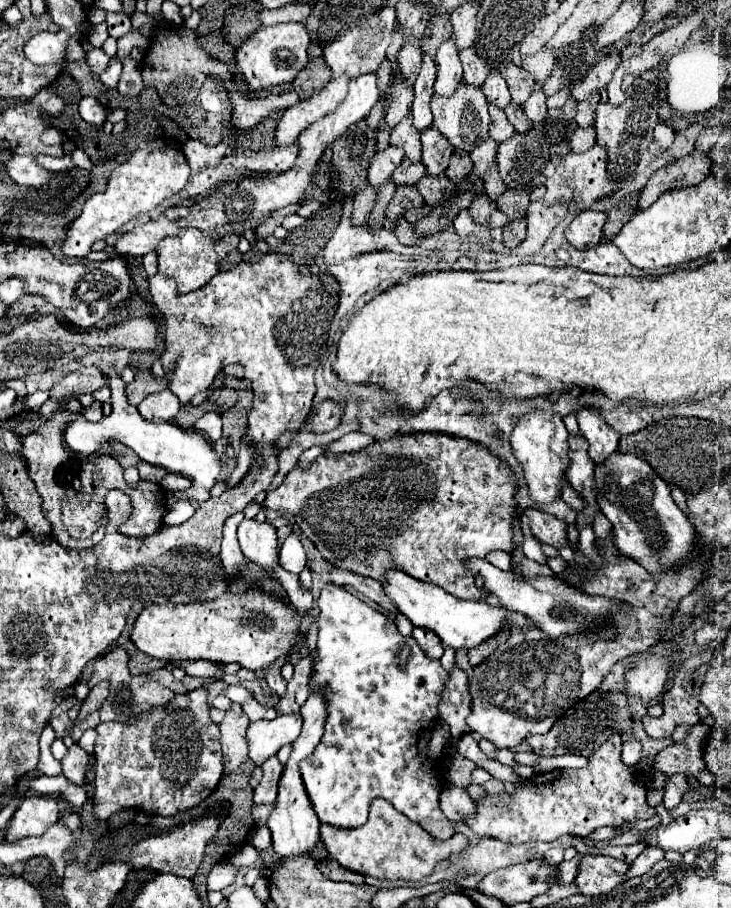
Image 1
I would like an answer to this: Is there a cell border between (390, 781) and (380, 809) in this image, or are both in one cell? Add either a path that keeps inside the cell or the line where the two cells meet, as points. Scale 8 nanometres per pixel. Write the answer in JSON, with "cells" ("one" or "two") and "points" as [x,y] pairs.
{"cells":"two","points":[[359,827],[367,822],[370,804],[376,798],[386,799],[389,803],[393,804],[397,811],[404,813],[407,817]]}

